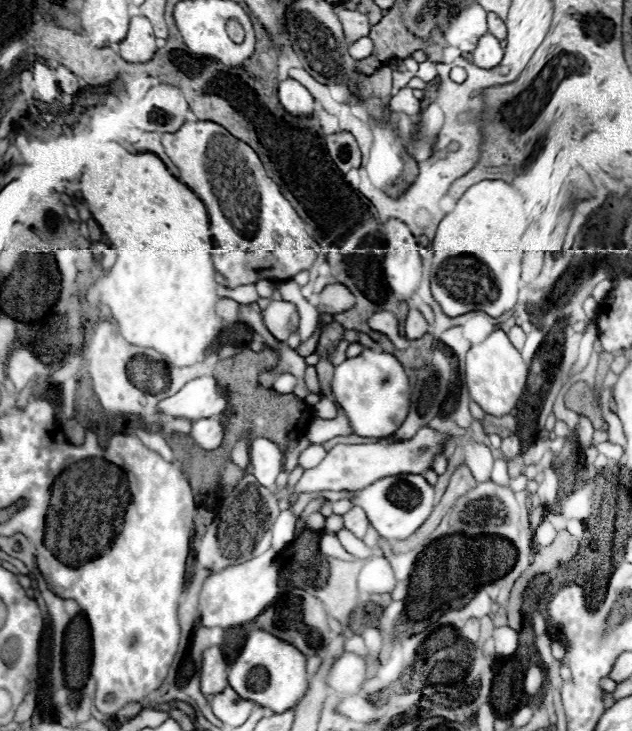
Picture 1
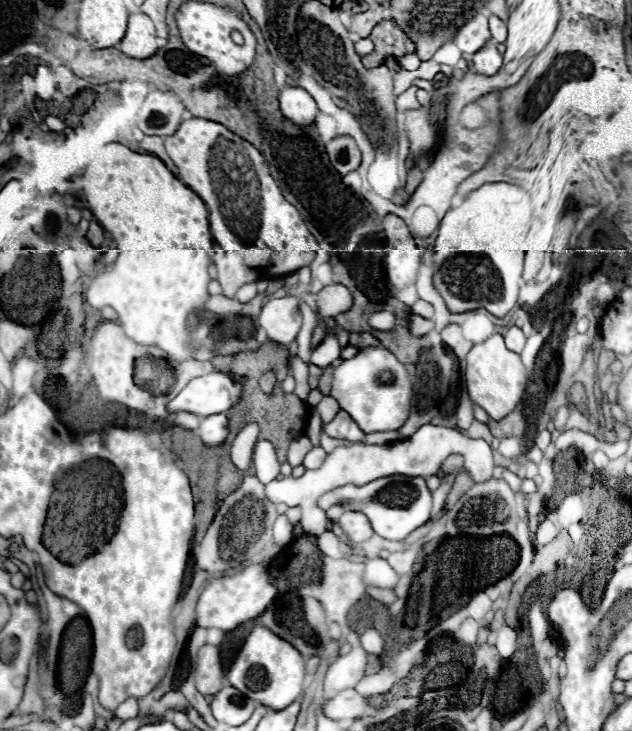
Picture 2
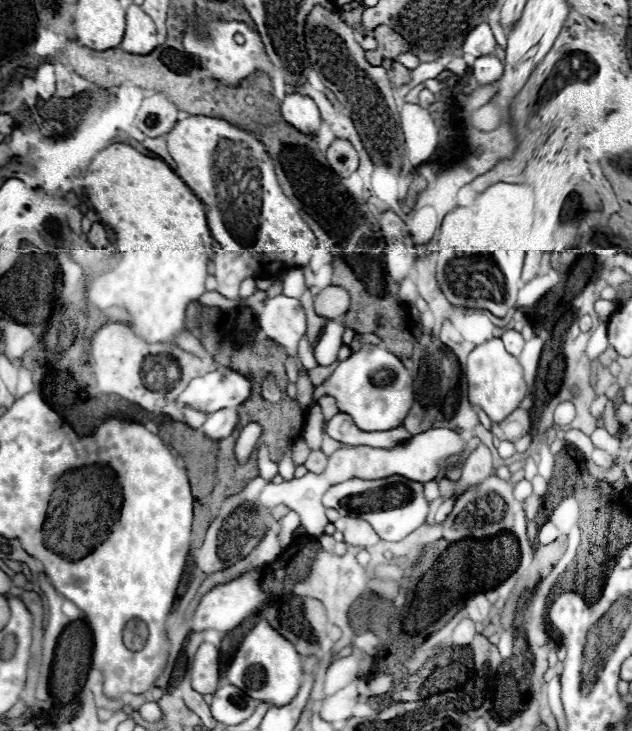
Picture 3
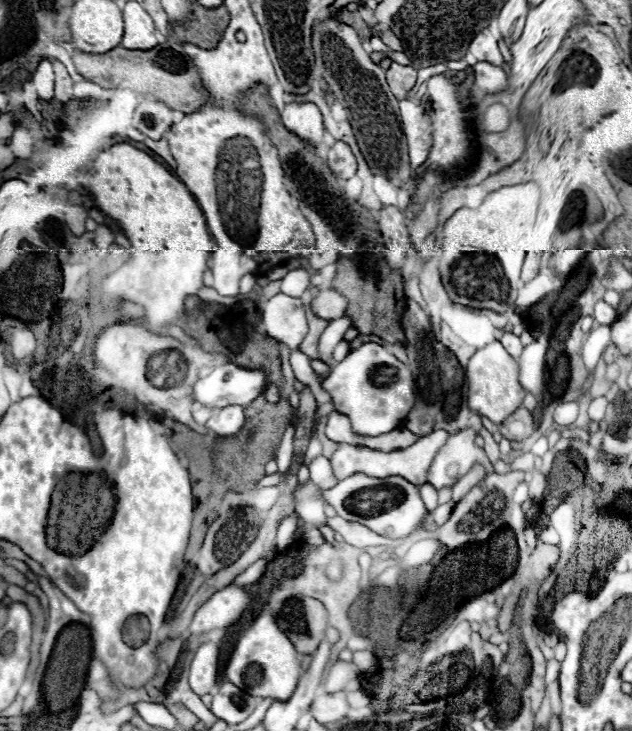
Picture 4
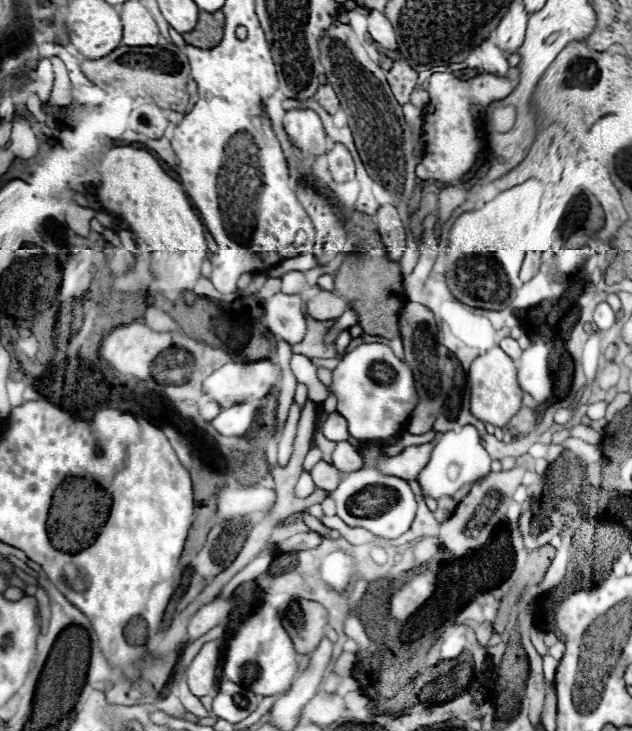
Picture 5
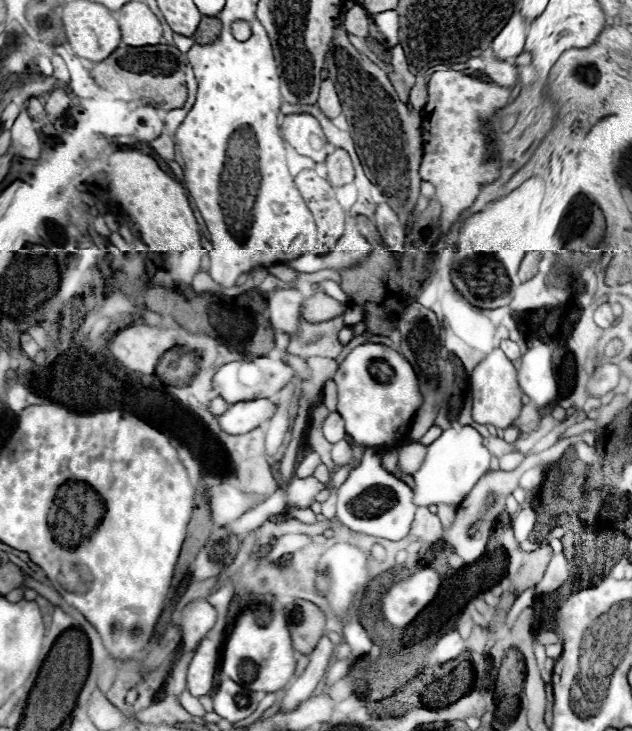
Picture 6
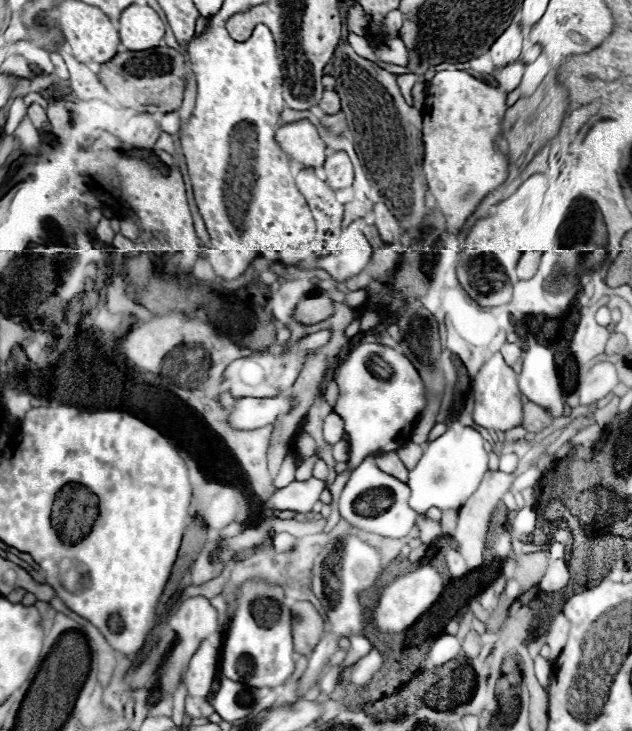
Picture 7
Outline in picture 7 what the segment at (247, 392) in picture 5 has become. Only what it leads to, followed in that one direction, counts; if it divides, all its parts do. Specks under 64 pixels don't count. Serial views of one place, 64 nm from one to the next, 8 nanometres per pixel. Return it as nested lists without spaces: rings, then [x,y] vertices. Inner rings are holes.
[[[320,330],[316,334],[310,334],[302,340],[298,340],[288,352],[284,352],[280,356],[272,356],[272,354],[264,352],[264,354],[252,354],[252,356],[234,360],[224,370],[222,384],[224,384],[226,392],[230,392],[232,398],[270,398],[270,396],[278,396],[278,392],[284,392],[288,388],[292,388],[292,384],[298,378],[308,354],[312,350],[324,346],[328,340],[330,340],[330,330]]]

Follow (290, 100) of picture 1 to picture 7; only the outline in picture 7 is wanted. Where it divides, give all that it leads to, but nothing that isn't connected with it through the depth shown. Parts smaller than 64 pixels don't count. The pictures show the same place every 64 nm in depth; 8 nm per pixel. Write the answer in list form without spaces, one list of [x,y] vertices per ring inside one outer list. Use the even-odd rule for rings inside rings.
[[[308,120],[290,122],[278,128],[276,140],[280,148],[296,158],[304,168],[318,168],[324,164],[326,146],[316,130],[316,126]]]

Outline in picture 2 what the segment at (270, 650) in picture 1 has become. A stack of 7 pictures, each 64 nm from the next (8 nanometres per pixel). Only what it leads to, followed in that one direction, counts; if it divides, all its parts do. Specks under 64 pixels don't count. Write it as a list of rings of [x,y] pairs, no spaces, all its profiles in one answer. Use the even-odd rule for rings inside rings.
[[[256,626],[248,634],[226,678],[230,686],[238,688],[244,696],[272,710],[284,710],[286,706],[290,706],[302,696],[304,674],[306,674],[306,668],[304,668],[302,654],[294,646],[288,646],[288,642],[284,642],[282,638],[276,638],[276,634],[272,634],[270,630],[264,630],[264,626]]]

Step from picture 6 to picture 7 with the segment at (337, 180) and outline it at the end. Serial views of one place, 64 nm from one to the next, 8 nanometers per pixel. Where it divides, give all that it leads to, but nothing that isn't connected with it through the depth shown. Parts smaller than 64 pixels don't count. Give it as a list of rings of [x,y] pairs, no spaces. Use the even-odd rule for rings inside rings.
[[[346,152],[330,154],[324,162],[324,170],[326,170],[326,182],[334,190],[348,188],[354,182],[354,170]]]

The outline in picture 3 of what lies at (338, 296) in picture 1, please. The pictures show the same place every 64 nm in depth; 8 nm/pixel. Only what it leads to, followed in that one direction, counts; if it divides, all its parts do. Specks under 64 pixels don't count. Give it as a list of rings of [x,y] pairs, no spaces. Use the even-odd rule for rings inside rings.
[[[328,286],[324,288],[316,300],[314,300],[314,308],[322,318],[334,320],[340,318],[340,314],[344,314],[344,310],[348,310],[350,306],[350,296],[344,288],[340,286]]]

